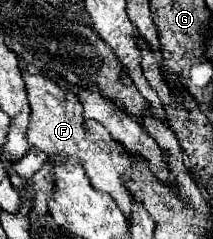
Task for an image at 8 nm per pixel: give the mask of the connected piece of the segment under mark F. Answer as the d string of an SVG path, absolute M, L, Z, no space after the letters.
M22 67L22 77L26 83L26 95L30 101L30 125L26 129L26 137L30 145L36 149L42 149L46 155L70 155L78 157L84 163L84 169L88 173L88 179L98 191L108 193L122 213L128 217L132 207L132 195L128 193L124 181L120 179L132 165L132 159L126 157L126 151L118 147L118 143L110 137L110 133L96 121L86 121L82 117L82 103L76 93L70 89L60 87L50 77L44 77L42 73L30 73L26 67Z

